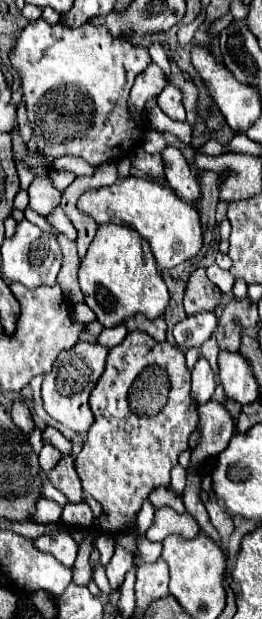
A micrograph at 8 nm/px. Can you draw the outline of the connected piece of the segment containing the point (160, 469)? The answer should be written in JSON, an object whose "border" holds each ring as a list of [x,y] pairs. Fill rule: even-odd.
{"border":[[[128,332],[122,344],[114,346],[106,360],[106,370],[90,394],[90,410],[94,422],[88,430],[88,438],[82,452],[74,460],[76,474],[82,480],[84,492],[88,492],[102,506],[98,526],[102,532],[122,532],[134,524],[144,500],[150,492],[170,484],[170,470],[178,464],[178,454],[188,450],[190,434],[196,430],[198,412],[196,402],[190,396],[190,370],[178,346],[168,342],[158,344],[142,332]]]}

